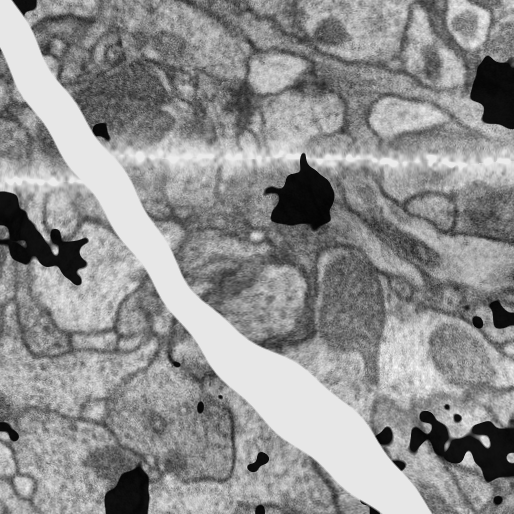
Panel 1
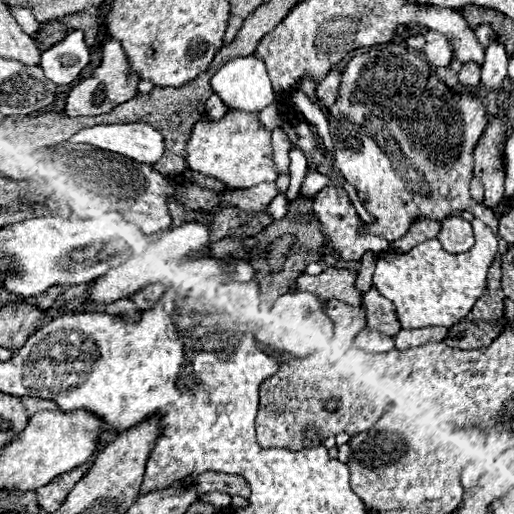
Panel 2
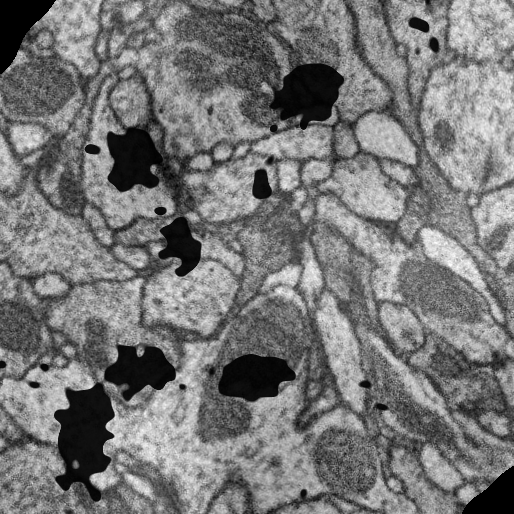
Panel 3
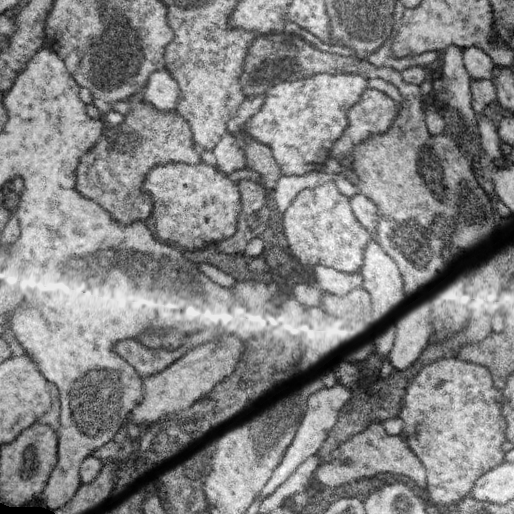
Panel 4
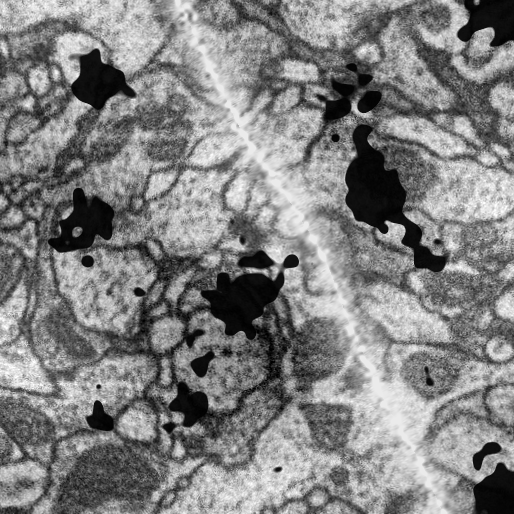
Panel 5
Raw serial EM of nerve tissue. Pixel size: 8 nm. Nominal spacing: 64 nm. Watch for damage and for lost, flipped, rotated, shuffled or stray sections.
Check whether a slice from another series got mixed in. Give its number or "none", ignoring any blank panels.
none

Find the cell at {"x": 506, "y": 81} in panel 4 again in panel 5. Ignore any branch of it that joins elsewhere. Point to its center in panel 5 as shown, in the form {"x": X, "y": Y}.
{"x": 14, "y": 85}

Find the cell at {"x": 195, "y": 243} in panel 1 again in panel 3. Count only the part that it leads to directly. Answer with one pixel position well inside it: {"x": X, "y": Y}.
{"x": 206, "y": 246}

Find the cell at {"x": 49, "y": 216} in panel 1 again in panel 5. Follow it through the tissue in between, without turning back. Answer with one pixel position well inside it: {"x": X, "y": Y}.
{"x": 187, "y": 219}

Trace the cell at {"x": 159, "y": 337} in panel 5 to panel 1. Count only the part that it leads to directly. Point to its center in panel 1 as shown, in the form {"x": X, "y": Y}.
{"x": 126, "y": 344}

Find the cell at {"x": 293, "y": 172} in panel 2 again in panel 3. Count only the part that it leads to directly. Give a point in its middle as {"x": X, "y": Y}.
{"x": 299, "y": 197}

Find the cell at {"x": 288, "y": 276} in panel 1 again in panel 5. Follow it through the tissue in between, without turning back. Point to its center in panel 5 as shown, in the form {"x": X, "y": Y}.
{"x": 223, "y": 359}

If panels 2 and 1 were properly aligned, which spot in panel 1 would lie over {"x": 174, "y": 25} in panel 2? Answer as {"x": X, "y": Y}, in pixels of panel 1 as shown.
{"x": 354, "y": 2}

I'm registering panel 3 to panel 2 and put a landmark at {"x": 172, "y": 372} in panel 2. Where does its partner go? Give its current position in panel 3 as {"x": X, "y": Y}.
{"x": 256, "y": 415}

